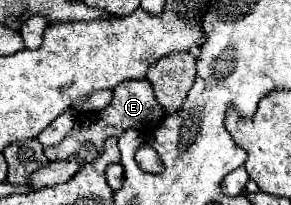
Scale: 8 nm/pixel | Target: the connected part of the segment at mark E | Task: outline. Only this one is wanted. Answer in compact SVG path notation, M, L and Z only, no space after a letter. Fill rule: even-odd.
M127 80L123 84L119 84L115 90L113 90L113 102L101 110L101 112L83 112L77 116L75 120L75 126L73 130L69 132L69 136L53 146L53 148L45 148L45 156L49 160L69 160L69 158L81 158L83 162L91 162L97 158L97 154L103 152L103 142L109 138L109 136L115 136L119 138L123 132L127 130L137 130L145 140L151 140L155 128L163 122L163 118L167 116L163 112L163 106L155 100L155 94L153 94L153 88L147 80ZM83 142L93 142L95 148L97 148L97 154L95 152L85 152L83 150Z

